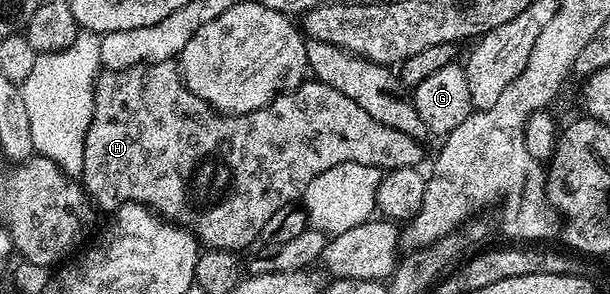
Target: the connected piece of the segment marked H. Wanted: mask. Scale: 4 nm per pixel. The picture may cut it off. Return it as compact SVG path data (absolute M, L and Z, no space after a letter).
M175 61L145 62L143 66L126 68L125 70L105 69L97 74L94 112L90 128L84 133L84 159L79 177L82 179L84 193L101 211L114 212L119 206L125 206L128 202L140 202L149 210L159 214L160 217L167 218L177 226L189 230L201 247L210 250L244 252L244 249L252 241L255 243L259 239L262 228L266 228L266 220L270 220L270 216L274 216L274 212L278 212L278 208L282 208L282 204L297 201L303 195L307 185L310 184L310 180L321 175L326 169L332 168L336 164L346 164L348 161L353 161L354 164L376 166L383 172L407 166L419 167L420 161L424 158L424 150L420 145L422 145L421 139L406 135L405 132L400 132L397 128L379 123L369 113L364 112L353 99L338 92L337 88L332 88L330 84L317 80L305 80L292 90L277 95L268 105L248 114L226 114L211 108L187 87L180 67Z

